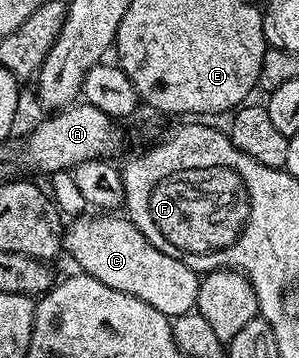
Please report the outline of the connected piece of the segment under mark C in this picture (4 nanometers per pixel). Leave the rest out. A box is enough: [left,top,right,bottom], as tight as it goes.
[63,212,201,320]

